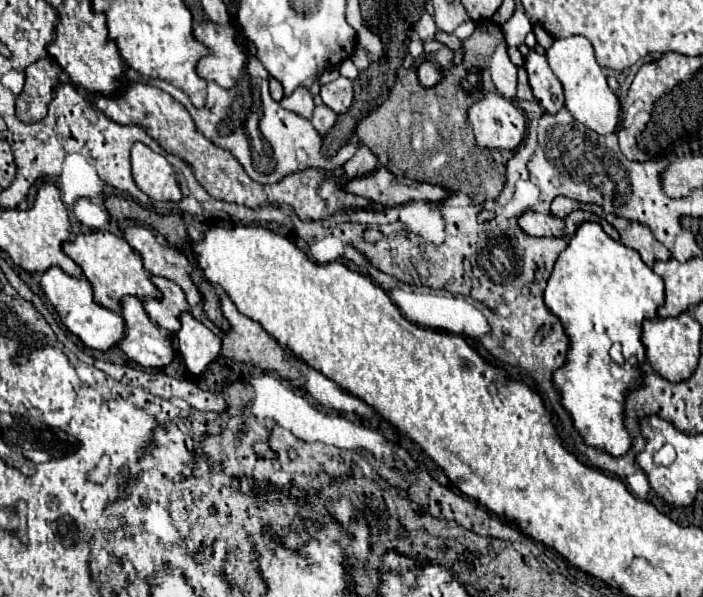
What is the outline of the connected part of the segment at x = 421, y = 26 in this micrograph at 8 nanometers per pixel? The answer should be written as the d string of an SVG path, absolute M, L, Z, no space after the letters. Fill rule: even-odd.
M424 13L416 25L415 30L422 41L433 40L437 33L436 23L430 13Z

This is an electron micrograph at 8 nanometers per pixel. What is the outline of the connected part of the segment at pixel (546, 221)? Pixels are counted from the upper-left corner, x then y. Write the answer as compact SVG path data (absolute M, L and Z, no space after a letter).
M526 211L518 219L518 225L530 237L566 237L565 221L556 219L554 215L542 215L542 213Z

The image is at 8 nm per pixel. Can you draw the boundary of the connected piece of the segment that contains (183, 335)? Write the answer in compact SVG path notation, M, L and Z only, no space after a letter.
M190 313L180 315L182 329L178 331L178 345L184 363L192 375L204 375L208 365L218 359L222 341L206 325L194 319Z

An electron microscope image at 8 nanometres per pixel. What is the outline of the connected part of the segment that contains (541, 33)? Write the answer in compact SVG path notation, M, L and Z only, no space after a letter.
M536 25L533 28L533 33L537 43L544 47L545 50L548 50L554 42L554 38L540 25Z

